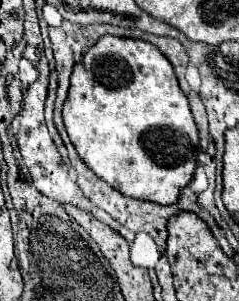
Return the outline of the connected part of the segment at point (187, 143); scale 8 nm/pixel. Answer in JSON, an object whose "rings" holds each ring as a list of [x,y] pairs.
{"rings":[[[113,35],[101,37],[73,69],[69,95],[63,105],[63,121],[83,163],[127,197],[173,205],[179,201],[179,191],[193,179],[199,153],[199,131],[173,65],[147,41]]]}

